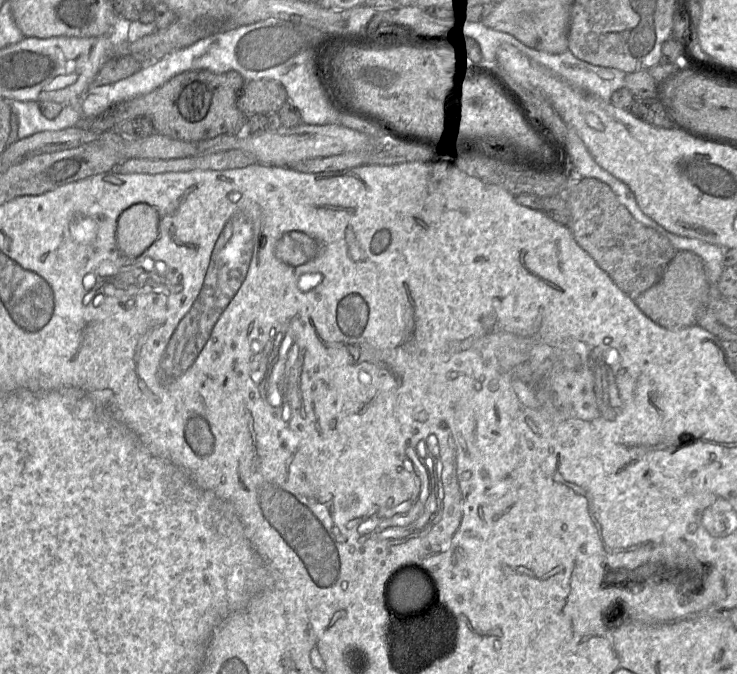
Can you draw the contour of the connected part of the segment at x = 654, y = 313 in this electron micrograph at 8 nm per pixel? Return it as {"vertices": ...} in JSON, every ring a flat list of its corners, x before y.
{"vertices":[[678,251,661,279,634,299,638,308,662,327,678,330,698,322,699,309,707,303,708,282,703,260,690,251]]}

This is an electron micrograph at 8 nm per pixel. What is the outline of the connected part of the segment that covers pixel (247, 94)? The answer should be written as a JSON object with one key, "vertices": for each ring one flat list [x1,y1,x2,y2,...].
{"vertices":[[273,79,246,81,237,98,237,107,244,115,278,112,287,100,283,85]]}

